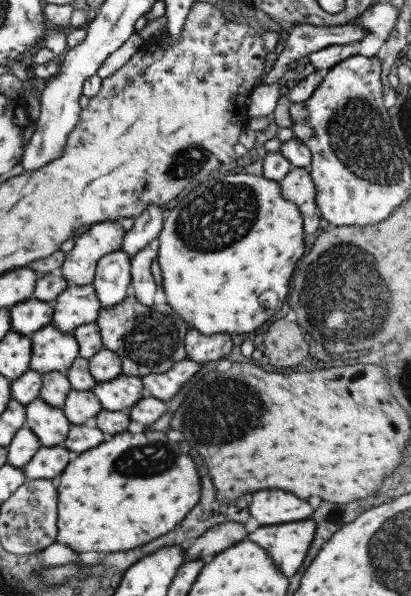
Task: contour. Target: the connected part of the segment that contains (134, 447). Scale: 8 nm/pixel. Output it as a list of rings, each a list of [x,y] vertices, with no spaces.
[[[145,431],[139,433],[121,432],[111,436],[106,442],[99,442],[99,445],[83,451],[74,460],[68,461],[65,469],[56,477],[57,489],[57,533],[55,542],[73,549],[75,553],[85,553],[85,551],[125,551],[125,549],[133,549],[137,545],[143,545],[163,533],[167,533],[173,529],[195,506],[199,500],[201,485],[195,473],[195,465],[191,463],[191,459],[187,455],[181,455],[175,442],[166,439],[165,433],[157,431]]]

